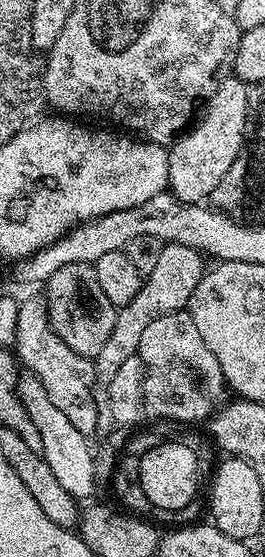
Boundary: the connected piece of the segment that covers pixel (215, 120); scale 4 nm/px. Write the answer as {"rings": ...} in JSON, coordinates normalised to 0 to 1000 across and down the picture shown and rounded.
{"rings":[[[860,136],[826,149],[819,165],[777,178],[781,199],[709,232],[645,257],[638,280],[638,341],[675,361],[706,364],[777,364],[804,338],[879,302],[879,287],[917,269],[925,215],[932,214],[936,149],[906,140]]]}

